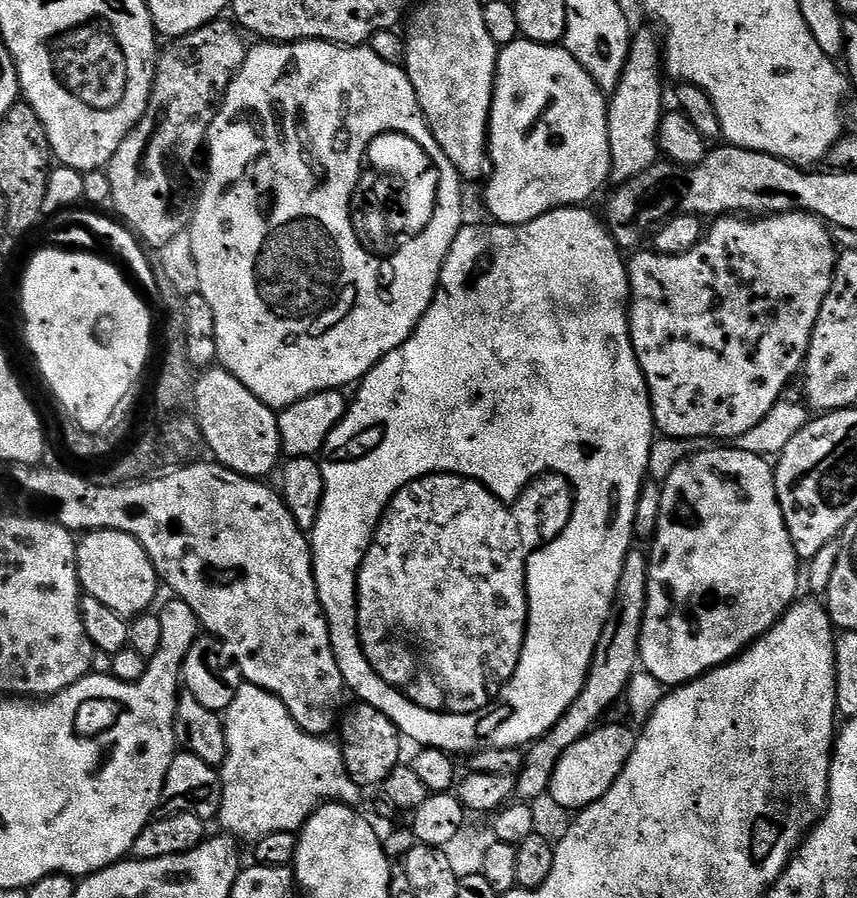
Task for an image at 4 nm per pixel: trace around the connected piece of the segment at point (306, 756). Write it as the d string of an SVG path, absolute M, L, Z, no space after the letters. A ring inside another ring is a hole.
M241 683L238 694L234 694L234 702L230 702L227 712L223 713L224 733L226 734L226 746L228 754L224 759L222 767L219 769L220 785L222 786L222 806L218 817L218 824L221 824L223 831L227 835L235 838L237 841L255 842L266 838L268 834L282 834L283 832L299 833L307 820L310 819L312 813L320 807L321 804L335 802L337 804L347 804L349 806L359 805L360 794L362 788L351 781L350 774L343 762L343 754L341 749L331 744L331 739L322 736L311 736L306 730L302 730L298 726L298 722L294 722L294 718L290 714L290 710L286 710L286 706L274 694L267 692L265 688L259 688L253 684Z

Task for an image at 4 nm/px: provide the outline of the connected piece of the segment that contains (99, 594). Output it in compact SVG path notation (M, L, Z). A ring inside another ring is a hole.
M104 528L100 532L87 533L76 545L76 565L81 589L125 618L145 615L156 595L162 592L162 581L151 558L144 547L125 532Z

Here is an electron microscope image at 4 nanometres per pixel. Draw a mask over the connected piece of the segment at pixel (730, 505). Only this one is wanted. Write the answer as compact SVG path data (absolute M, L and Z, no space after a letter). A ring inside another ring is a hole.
M715 446L708 452L698 453L675 463L673 470L662 483L662 506L656 534L650 541L652 554L648 559L648 593L644 621L641 626L639 663L643 671L654 674L658 682L666 686L679 686L697 680L716 668L736 659L749 644L765 636L776 621L792 607L797 599L796 591L802 588L802 561L794 550L794 542L786 530L786 522L782 518L782 506L776 493L776 473L773 465L758 454L750 454L733 446Z

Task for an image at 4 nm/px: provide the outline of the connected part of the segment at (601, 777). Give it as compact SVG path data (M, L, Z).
M611 722L597 726L562 754L554 766L547 793L558 807L571 810L589 808L606 794L606 790L610 790L610 786L614 786L630 754L634 754L636 749L637 733L628 728L624 724Z

